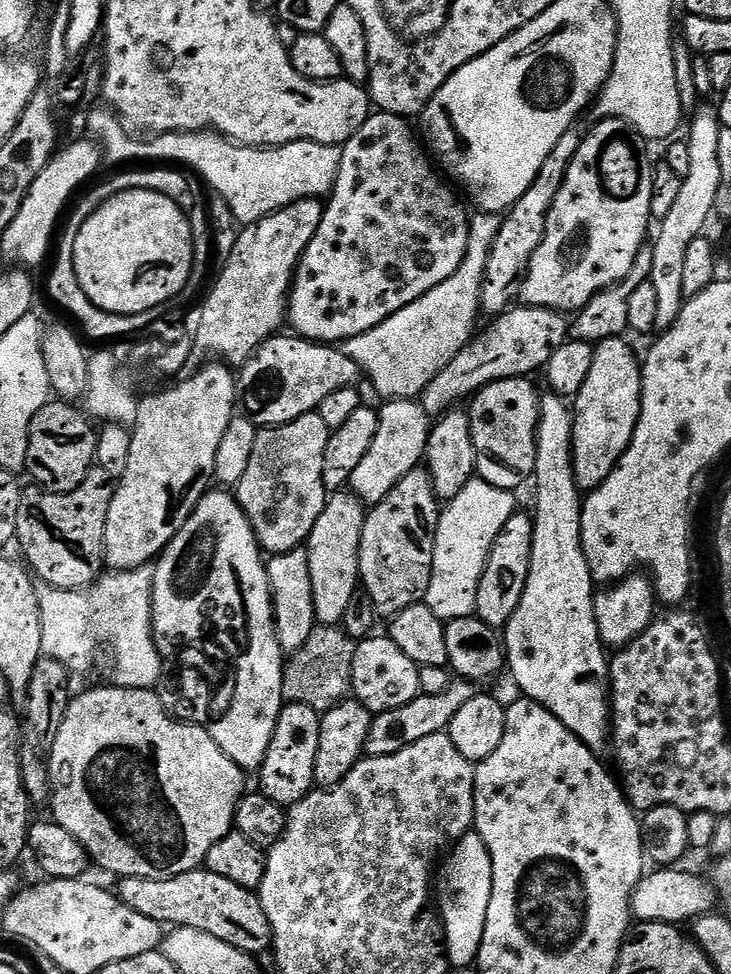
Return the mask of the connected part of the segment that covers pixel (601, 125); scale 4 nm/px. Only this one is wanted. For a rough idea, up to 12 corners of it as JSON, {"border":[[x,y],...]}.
{"border":[[642,137],[581,139],[518,285],[579,312],[649,239]]}

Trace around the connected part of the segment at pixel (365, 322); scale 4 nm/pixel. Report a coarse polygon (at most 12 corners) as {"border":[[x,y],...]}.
{"border":[[403,116],[343,144],[292,277],[336,346],[446,282],[469,213]]}

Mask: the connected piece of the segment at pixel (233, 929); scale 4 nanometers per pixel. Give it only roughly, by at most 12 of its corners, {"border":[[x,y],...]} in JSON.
{"border":[[197,870],[126,876],[123,904],[249,954],[271,949],[259,895]]}

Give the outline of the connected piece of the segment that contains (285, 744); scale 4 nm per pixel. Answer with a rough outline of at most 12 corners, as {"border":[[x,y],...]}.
{"border":[[285,703],[258,788],[291,806],[313,791],[321,713]]}

